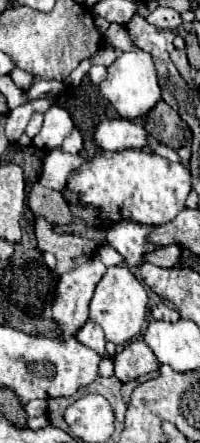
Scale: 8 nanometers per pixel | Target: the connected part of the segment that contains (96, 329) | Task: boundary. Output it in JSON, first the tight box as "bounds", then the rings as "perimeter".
{"bounds":[75,319,107,357],"perimeter":[[[89,319],[89,321],[75,333],[75,337],[77,337],[83,345],[91,347],[93,351],[97,351],[101,357],[107,355],[107,353],[105,353],[105,337],[103,337],[103,329],[101,329],[95,321]]]}

